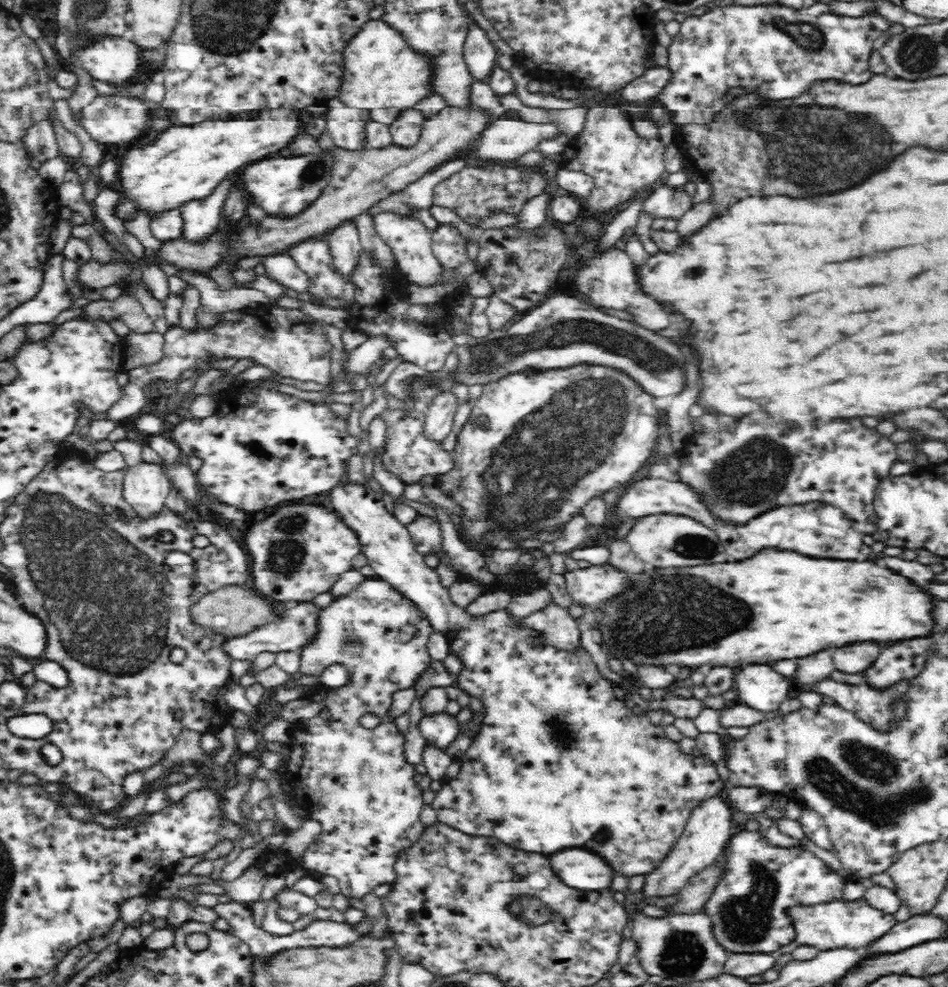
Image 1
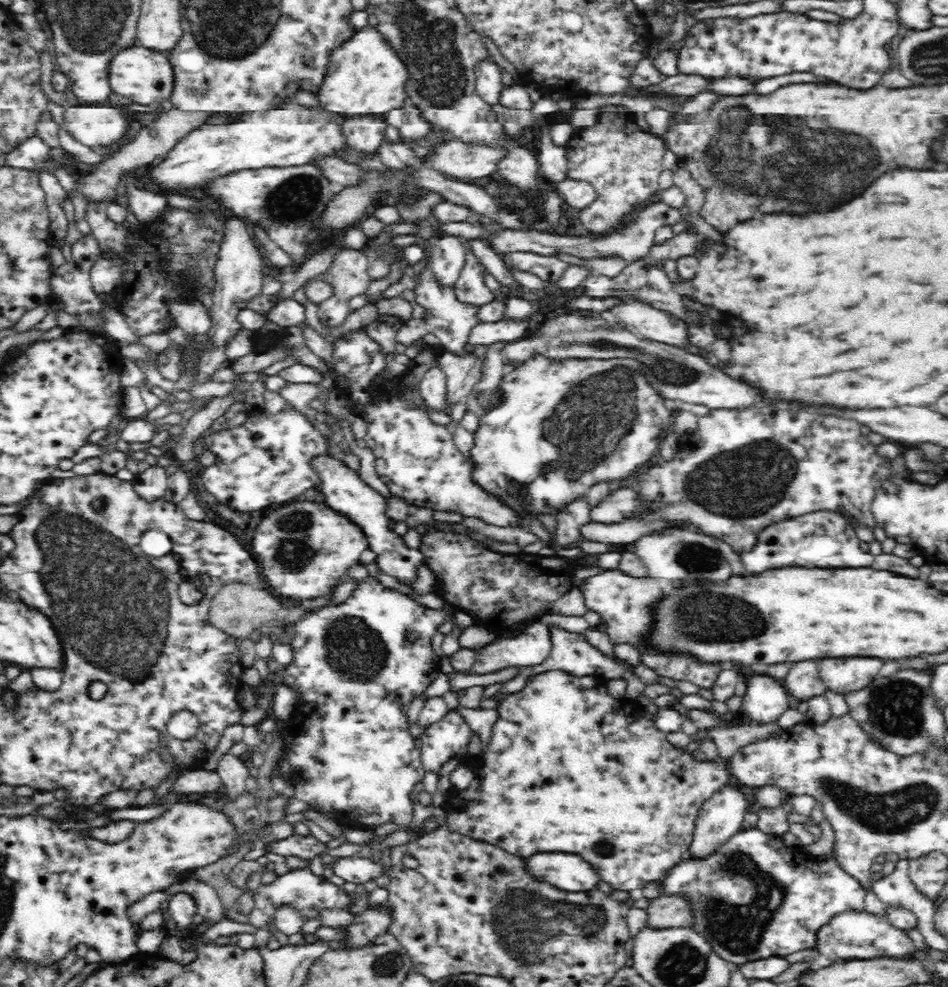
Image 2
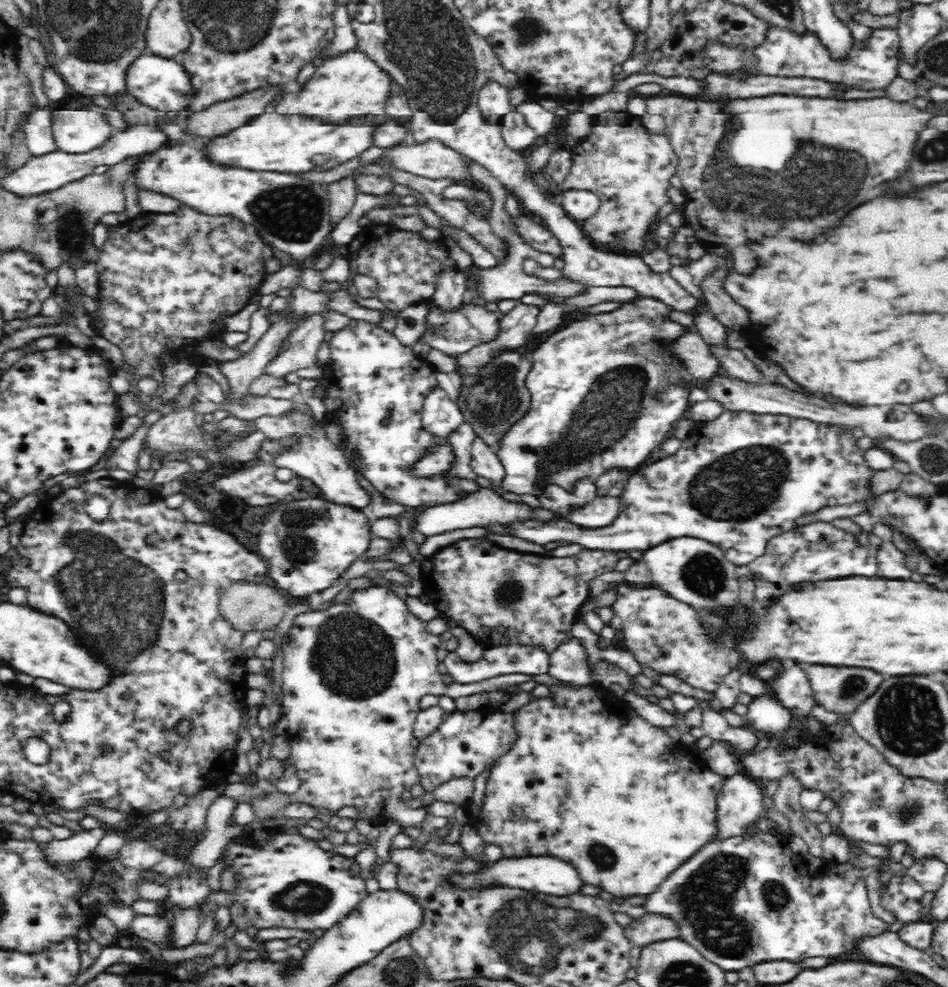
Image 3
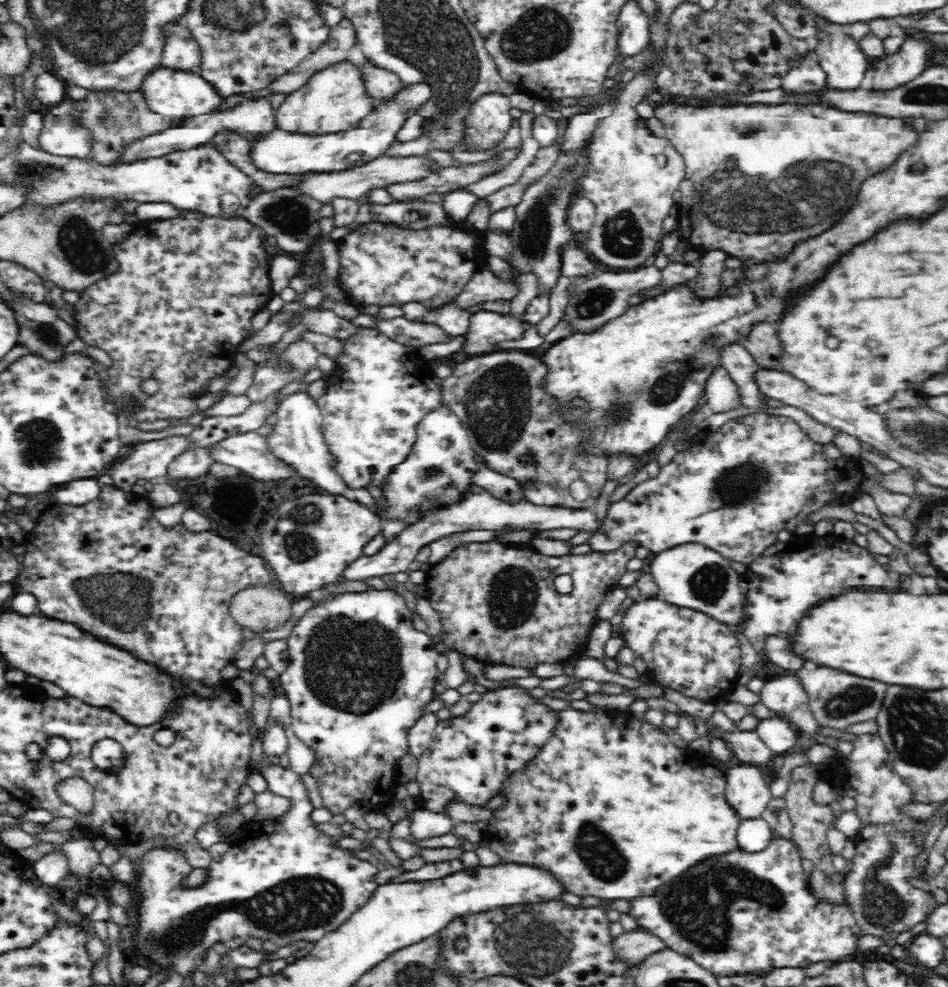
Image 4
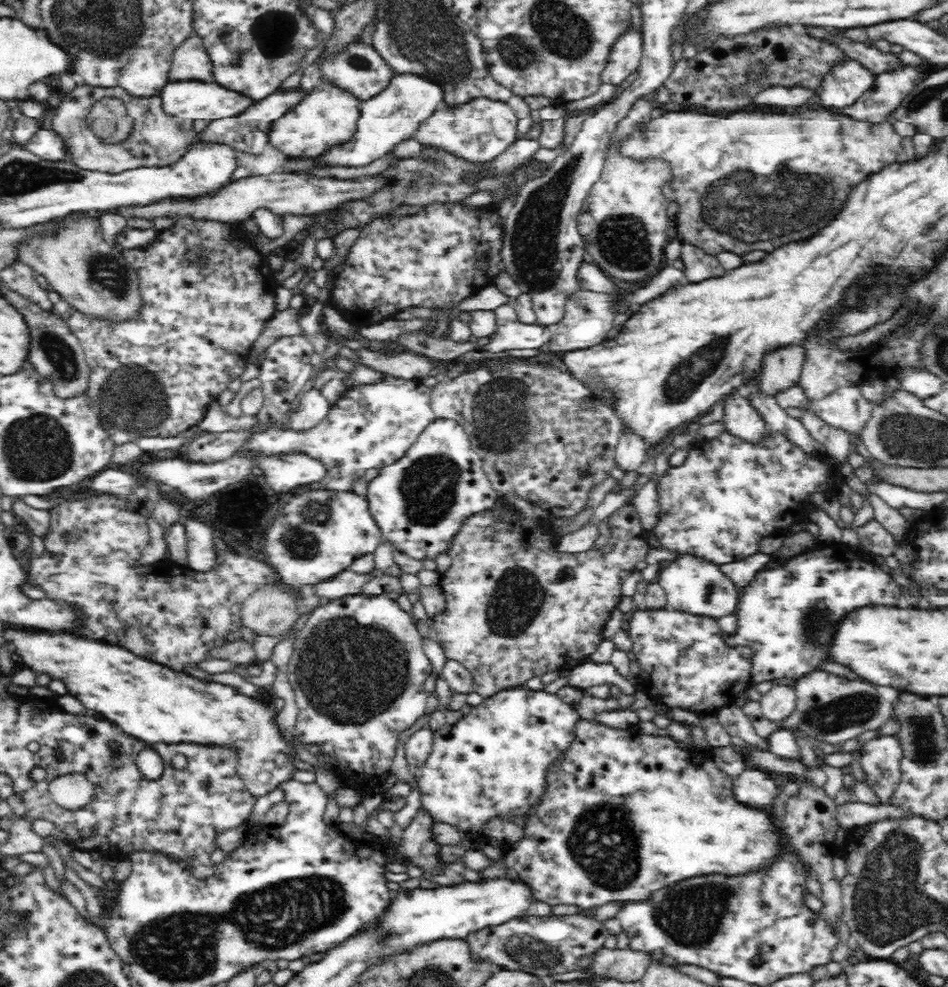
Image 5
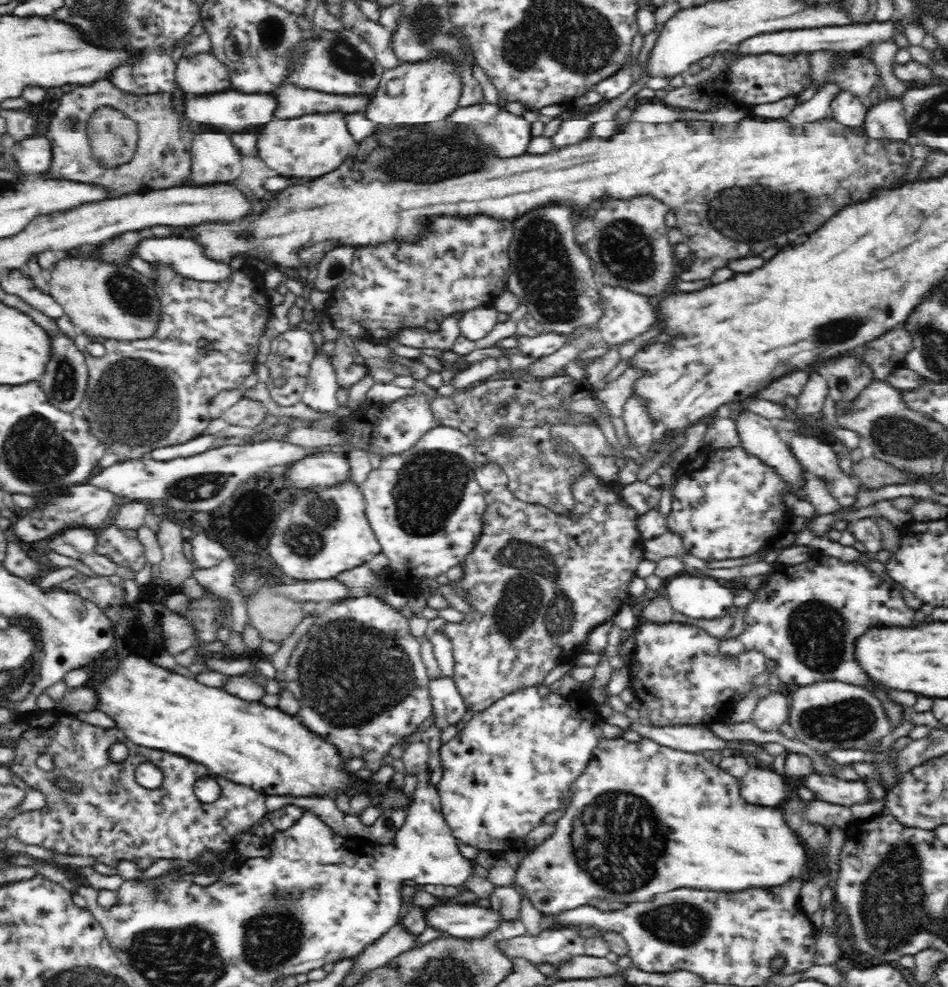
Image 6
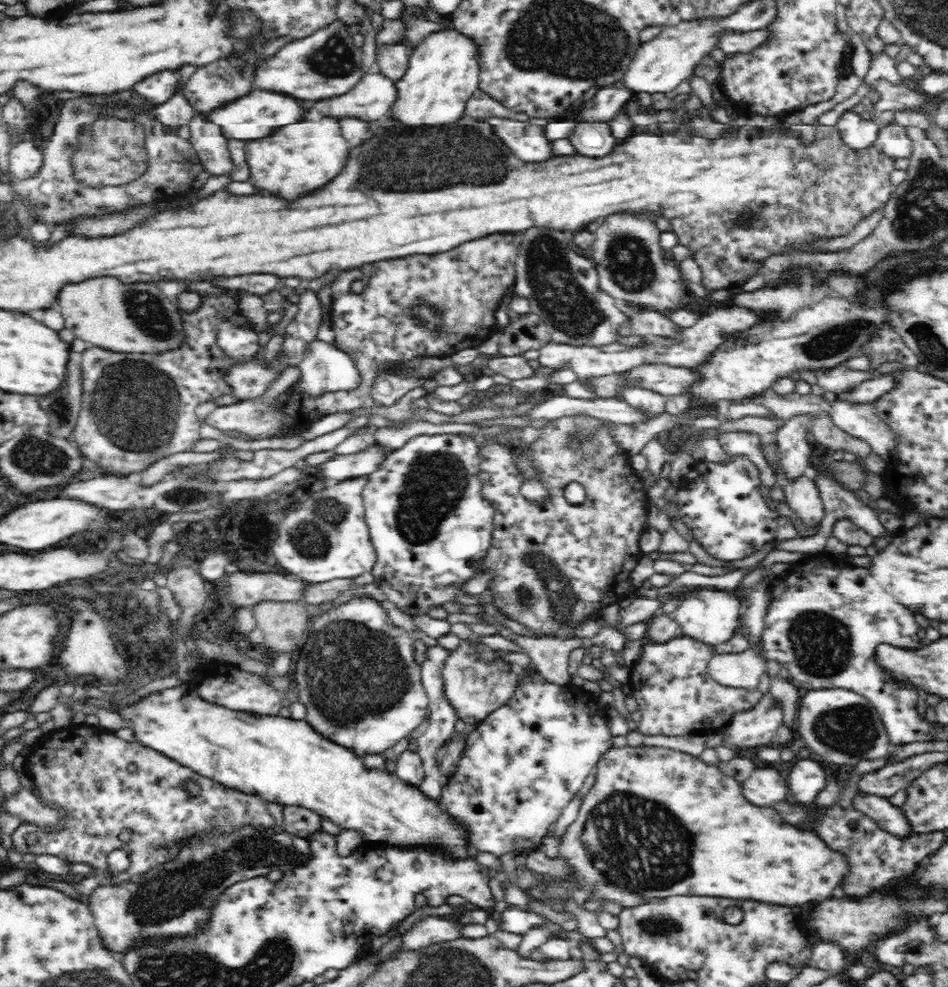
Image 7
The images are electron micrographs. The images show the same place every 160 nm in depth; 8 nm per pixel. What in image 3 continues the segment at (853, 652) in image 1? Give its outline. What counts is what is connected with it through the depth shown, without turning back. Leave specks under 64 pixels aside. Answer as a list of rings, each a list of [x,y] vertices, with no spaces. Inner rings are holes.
[[[804,664],[804,671],[808,672],[810,685],[816,695],[816,704],[823,706],[828,712],[836,712],[848,717],[863,699],[868,698],[880,686],[884,676],[872,668],[860,666],[820,666],[820,664]]]

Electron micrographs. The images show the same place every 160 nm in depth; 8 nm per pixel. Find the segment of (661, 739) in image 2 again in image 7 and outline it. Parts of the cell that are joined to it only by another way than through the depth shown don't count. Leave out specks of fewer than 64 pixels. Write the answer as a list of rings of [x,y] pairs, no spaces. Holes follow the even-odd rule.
[[[611,745],[599,757],[596,763],[596,782],[581,800],[580,806],[574,822],[566,828],[564,834],[558,838],[558,860],[564,862],[564,866],[568,866],[570,874],[568,878],[554,878],[550,874],[541,875],[540,880],[536,884],[532,884],[528,888],[528,896],[546,902],[551,907],[552,904],[560,904],[562,910],[577,921],[577,930],[588,939],[605,938],[606,930],[599,924],[597,915],[598,911],[589,911],[585,907],[580,907],[572,898],[554,898],[546,892],[548,886],[564,886],[568,890],[584,890],[586,894],[590,894],[591,898],[600,901],[602,899],[614,900],[623,907],[633,907],[648,903],[650,900],[666,898],[666,896],[674,896],[680,894],[698,894],[698,896],[726,896],[726,898],[740,898],[740,900],[764,900],[764,902],[778,902],[778,904],[804,904],[812,898],[826,898],[830,896],[830,892],[838,886],[840,876],[847,870],[847,862],[845,858],[833,850],[830,850],[824,841],[818,837],[813,831],[800,830],[797,827],[790,826],[782,820],[782,815],[778,813],[774,807],[754,806],[743,795],[741,782],[732,778],[730,775],[720,770],[718,766],[707,765],[699,757],[682,751],[672,750],[672,748],[663,748],[660,746],[636,746],[629,745],[616,748]]]

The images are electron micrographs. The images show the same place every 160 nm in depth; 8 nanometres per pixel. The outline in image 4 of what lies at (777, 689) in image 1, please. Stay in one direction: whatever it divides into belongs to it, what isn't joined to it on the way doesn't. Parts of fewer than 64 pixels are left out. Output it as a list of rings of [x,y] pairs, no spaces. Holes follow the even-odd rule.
[[[759,718],[755,731],[775,754],[784,755],[796,744],[796,728],[784,718]]]

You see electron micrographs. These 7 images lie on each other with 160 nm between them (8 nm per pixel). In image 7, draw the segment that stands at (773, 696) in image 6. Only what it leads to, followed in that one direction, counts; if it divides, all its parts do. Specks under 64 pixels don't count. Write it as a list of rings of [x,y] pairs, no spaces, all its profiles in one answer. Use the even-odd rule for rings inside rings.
[[[762,693],[758,702],[751,708],[739,713],[728,720],[723,733],[726,735],[725,744],[738,748],[750,748],[769,745],[778,728],[784,725],[782,703]]]

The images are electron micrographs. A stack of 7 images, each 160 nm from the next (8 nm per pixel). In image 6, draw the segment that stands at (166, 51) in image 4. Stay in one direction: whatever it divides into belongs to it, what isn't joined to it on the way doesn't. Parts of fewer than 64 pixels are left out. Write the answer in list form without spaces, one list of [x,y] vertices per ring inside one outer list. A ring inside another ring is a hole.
[[[198,52],[198,54],[190,54],[190,56],[182,54],[176,60],[175,80],[178,87],[188,94],[212,94],[212,92],[231,90],[227,68],[208,52]]]

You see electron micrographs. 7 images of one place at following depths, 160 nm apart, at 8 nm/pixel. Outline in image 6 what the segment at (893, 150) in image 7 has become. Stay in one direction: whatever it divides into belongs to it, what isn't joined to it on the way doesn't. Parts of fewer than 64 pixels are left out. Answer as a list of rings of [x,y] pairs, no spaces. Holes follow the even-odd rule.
[[[885,95],[865,110],[862,126],[874,138],[907,139],[911,134],[903,115],[902,96]]]

